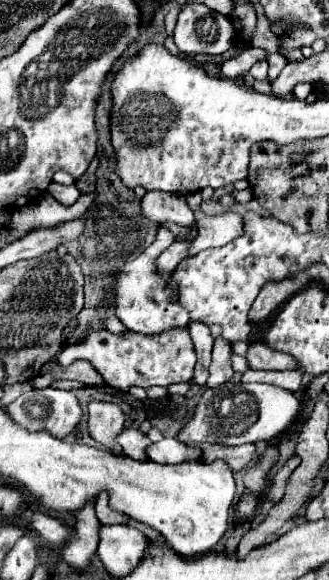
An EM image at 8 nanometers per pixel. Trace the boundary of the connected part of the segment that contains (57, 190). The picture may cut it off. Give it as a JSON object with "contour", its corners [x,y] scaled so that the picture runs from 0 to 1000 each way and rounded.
{"contour":[[[158,314],[158,317],[146,321],[146,334],[152,334],[164,345],[176,345],[182,352],[195,352],[195,355],[219,355],[219,352],[237,345],[237,338],[243,338],[231,317],[195,321],[195,317],[170,317],[170,314]]]}

